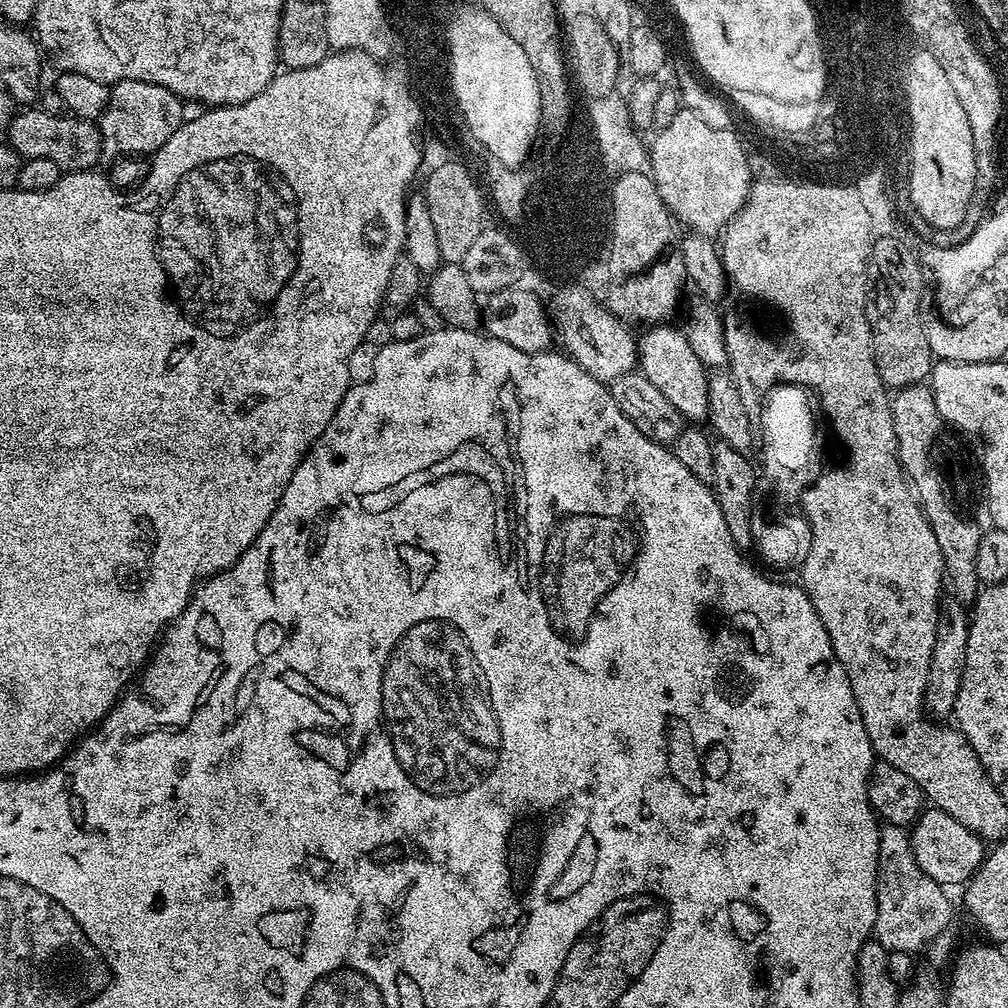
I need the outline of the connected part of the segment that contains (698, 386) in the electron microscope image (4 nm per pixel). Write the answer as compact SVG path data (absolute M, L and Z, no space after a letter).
M665 322L643 329L638 336L638 368L658 390L662 390L670 402L680 411L681 417L688 422L707 421L708 418L708 376L703 362L694 354L690 342L686 342L683 331L679 327L671 328Z

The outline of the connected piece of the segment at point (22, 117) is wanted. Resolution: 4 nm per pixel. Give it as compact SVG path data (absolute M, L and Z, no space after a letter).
M36 106L29 107L27 110L17 111L14 122L10 122L6 133L7 143L24 160L33 160L34 158L50 158L65 173L69 172L87 172L97 167L96 163L101 163L100 154L100 130L91 120L78 120L71 114L64 116L55 116L52 112L39 112Z

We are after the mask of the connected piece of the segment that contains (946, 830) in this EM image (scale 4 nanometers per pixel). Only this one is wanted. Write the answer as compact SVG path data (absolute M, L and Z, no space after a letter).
M935 806L925 807L916 819L916 823L911 825L910 841L918 866L922 866L922 870L926 874L930 874L930 878L934 878L934 882L945 886L967 885L968 881L972 879L972 875L980 869L986 855L985 841L970 830L966 830L966 826L962 826L962 822L950 818L950 814L946 814Z

